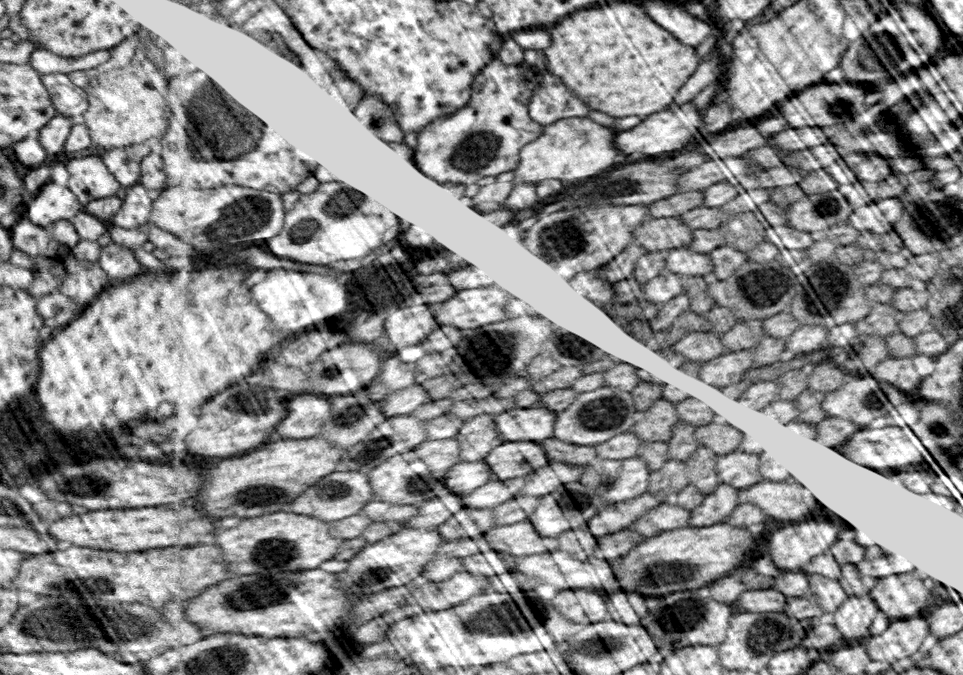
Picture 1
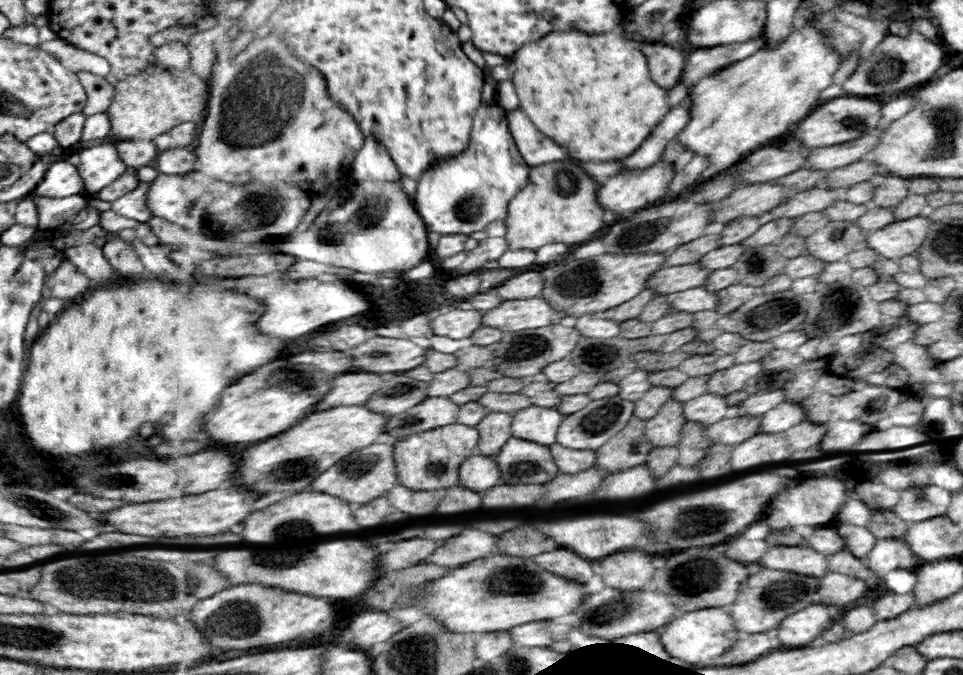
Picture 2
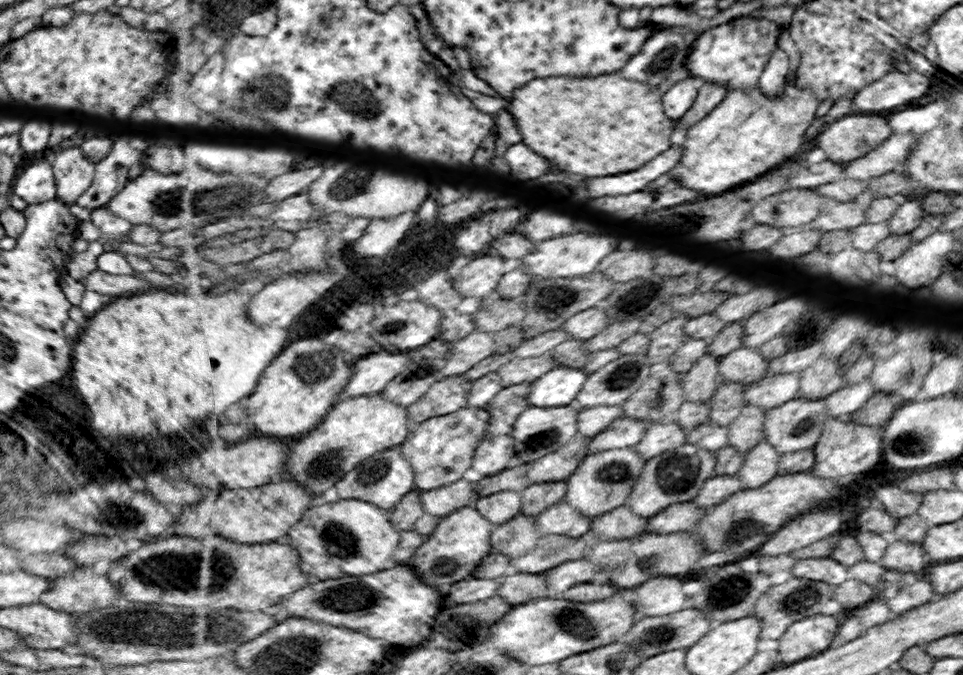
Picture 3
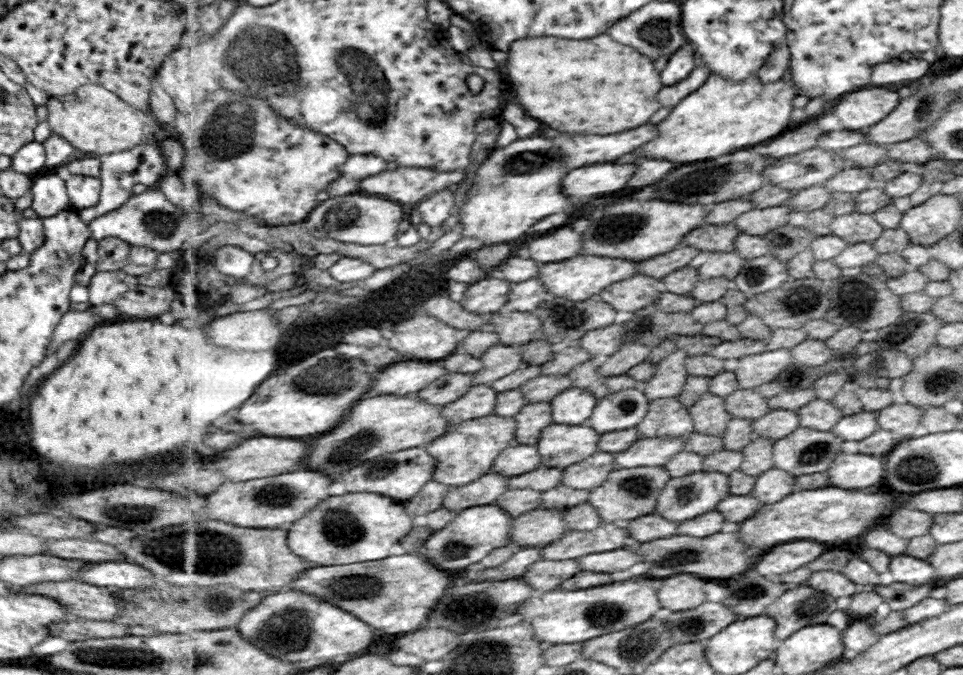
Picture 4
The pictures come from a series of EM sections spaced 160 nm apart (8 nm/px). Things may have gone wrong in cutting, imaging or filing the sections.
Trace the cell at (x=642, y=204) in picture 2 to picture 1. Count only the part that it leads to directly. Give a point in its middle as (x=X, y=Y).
(x=670, y=131)

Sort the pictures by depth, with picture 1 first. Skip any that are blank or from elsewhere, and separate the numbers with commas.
1, 2, 3, 4

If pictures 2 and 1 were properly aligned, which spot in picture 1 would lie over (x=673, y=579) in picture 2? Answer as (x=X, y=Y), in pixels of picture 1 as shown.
(x=681, y=617)

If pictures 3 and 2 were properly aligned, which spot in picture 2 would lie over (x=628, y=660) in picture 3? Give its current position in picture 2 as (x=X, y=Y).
(x=607, y=634)

